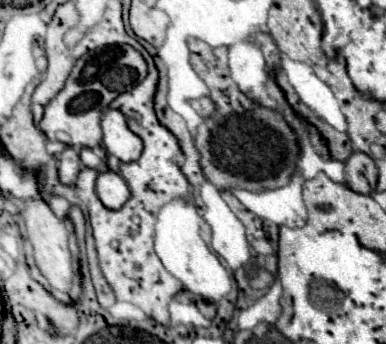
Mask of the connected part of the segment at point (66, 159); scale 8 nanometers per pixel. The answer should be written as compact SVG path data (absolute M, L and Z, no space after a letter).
M64 146L64 152L60 156L60 180L64 184L74 184L76 182L76 176L80 172L80 156L78 156L78 150L76 148L68 148Z

